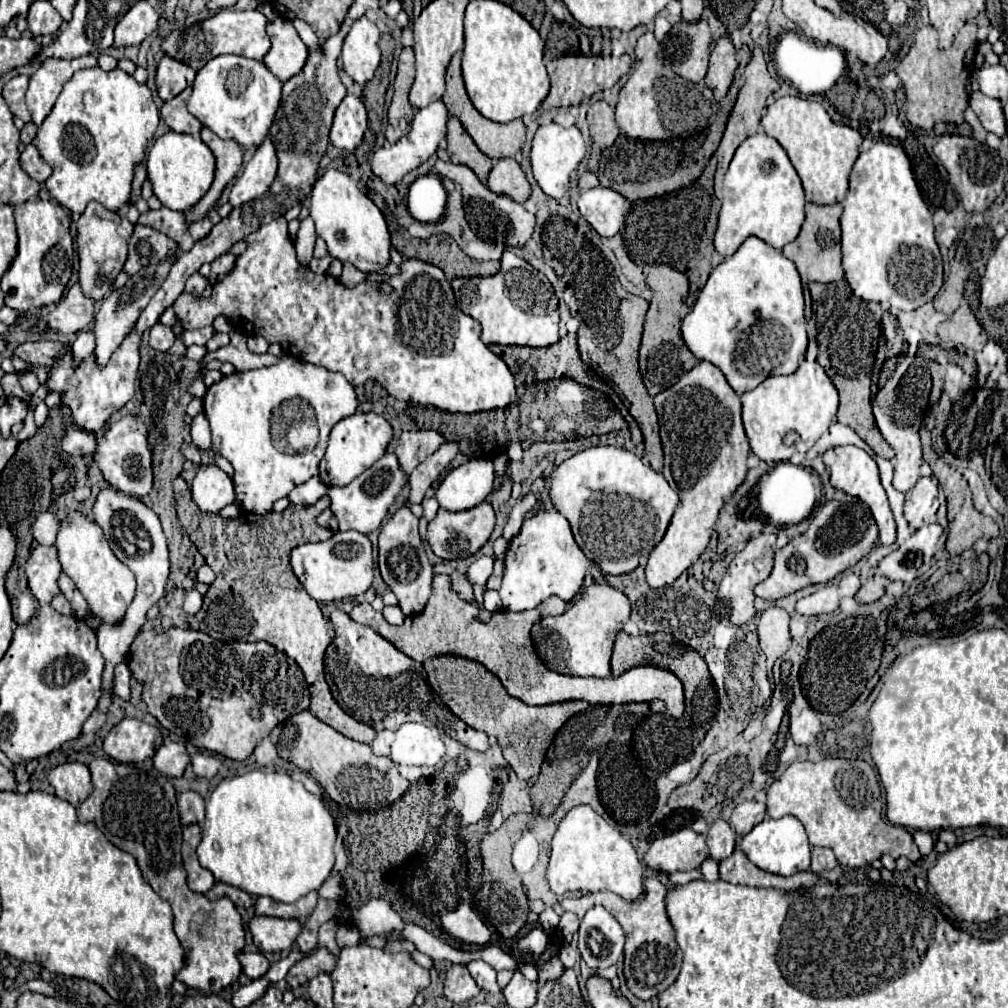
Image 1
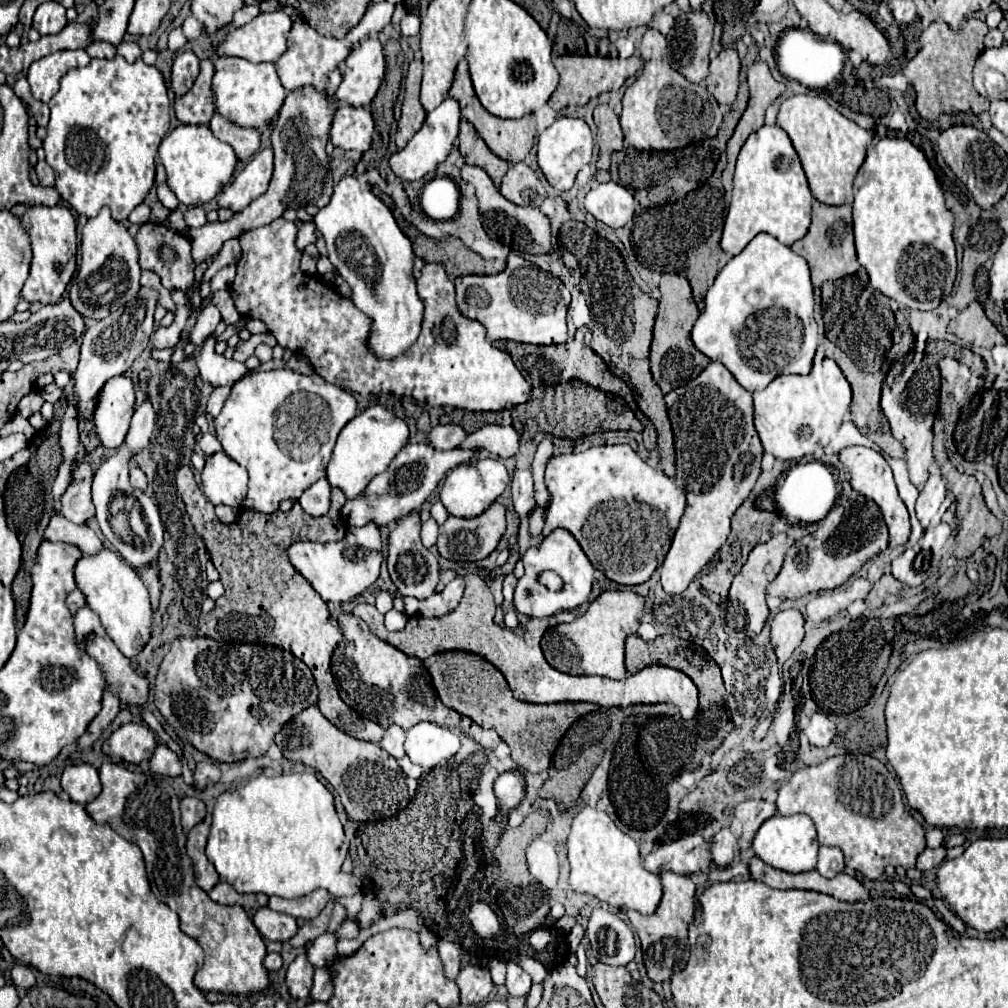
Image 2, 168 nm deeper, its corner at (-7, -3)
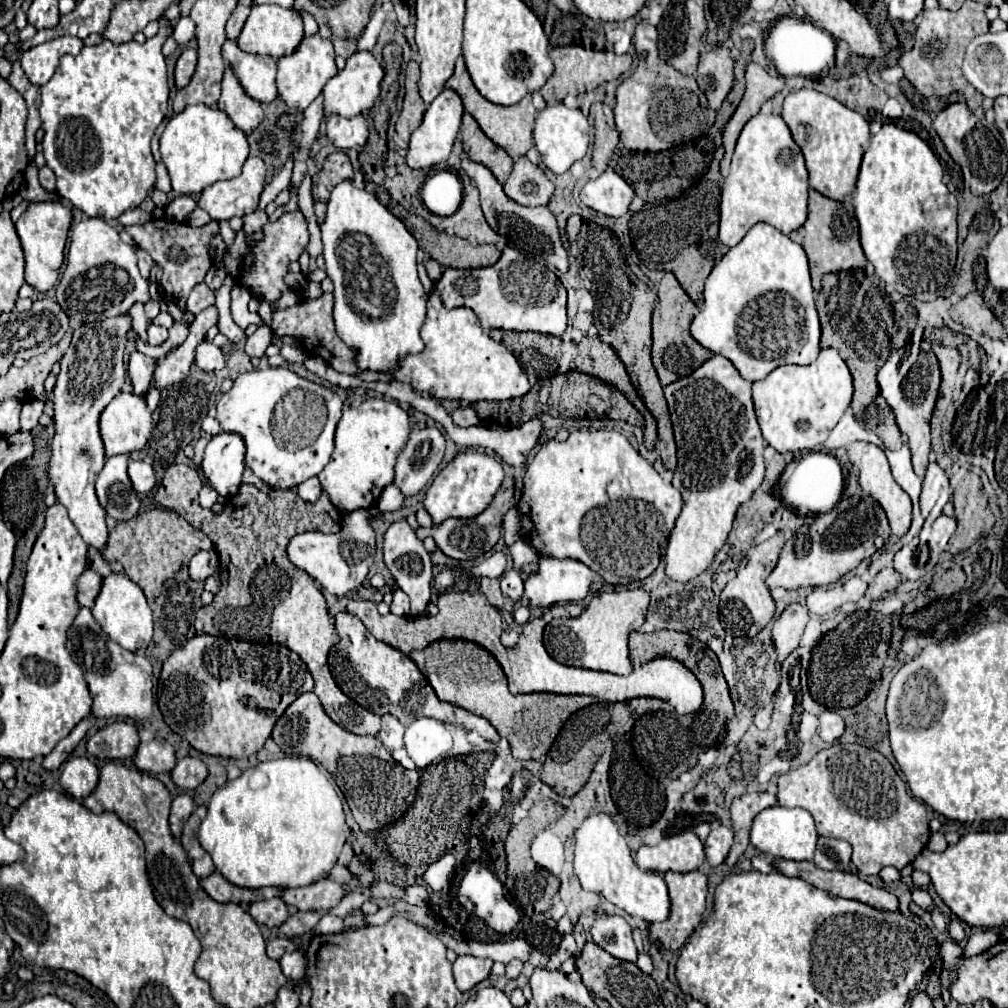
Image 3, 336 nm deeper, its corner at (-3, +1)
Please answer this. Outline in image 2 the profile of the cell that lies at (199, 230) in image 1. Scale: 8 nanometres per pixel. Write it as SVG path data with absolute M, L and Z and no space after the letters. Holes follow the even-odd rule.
M190 207L186 213L184 213L184 217L186 217L186 223L188 223L188 227L190 229L194 229L194 227L204 227L208 221L206 221L206 211L202 209L202 207Z

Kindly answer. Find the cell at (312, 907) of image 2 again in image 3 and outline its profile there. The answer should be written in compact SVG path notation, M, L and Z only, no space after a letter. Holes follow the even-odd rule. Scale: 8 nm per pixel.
M316 881L312 885L300 887L300 889L286 889L282 899L286 905L296 905L296 909L300 911L330 911L332 907L336 907L342 897L344 897L344 889L342 885L338 885L336 881Z

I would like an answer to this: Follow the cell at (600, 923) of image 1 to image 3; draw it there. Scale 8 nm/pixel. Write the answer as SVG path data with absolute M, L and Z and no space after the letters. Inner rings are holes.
M602 915L592 927L592 939L598 943L604 951L614 955L620 961L632 961L638 959L638 949L632 939L632 929L620 915Z

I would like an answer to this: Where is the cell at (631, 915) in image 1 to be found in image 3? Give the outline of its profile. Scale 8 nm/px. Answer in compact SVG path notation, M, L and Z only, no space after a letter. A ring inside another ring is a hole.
M668 871L664 877L670 891L672 911L666 921L650 925L650 941L658 941L662 951L676 951L684 945L688 935L702 923L702 913L706 909L706 895L708 895L708 877L702 871L690 871L690 873Z

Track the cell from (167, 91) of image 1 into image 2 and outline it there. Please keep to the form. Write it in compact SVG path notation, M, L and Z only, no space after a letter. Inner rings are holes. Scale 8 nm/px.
M184 51L174 59L172 65L172 91L176 97L182 97L190 91L198 77L198 57L192 51Z

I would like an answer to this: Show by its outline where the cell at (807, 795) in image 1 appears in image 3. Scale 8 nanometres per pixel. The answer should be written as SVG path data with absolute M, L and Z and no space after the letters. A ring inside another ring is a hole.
M834 743L832 747L818 751L810 763L780 775L778 805L802 807L810 811L816 821L818 835L848 841L854 849L852 863L858 867L860 875L876 875L886 865L892 865L898 871L904 869L924 851L930 839L928 813L924 803L920 803L910 795L910 791L906 789L906 783L882 753L878 753L876 749L868 749L864 745Z

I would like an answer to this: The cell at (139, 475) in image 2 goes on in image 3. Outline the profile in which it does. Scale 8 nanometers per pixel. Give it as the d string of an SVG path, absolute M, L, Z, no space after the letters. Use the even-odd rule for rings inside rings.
M130 461L128 463L128 477L132 481L134 491L140 497L148 497L150 491L154 489L154 485L156 485L154 469L152 469L152 465L148 465L144 461Z

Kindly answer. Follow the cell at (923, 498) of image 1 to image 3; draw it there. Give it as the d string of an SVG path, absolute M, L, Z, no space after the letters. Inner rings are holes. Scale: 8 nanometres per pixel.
M932 457L924 477L922 495L920 495L920 509L924 518L927 518L933 511L934 517L939 517L951 495L949 479Z

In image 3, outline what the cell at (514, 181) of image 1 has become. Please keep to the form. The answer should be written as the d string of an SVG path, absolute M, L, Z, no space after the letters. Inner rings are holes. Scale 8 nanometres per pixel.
M520 157L514 163L512 175L504 183L504 193L520 205L548 205L554 185L538 165Z

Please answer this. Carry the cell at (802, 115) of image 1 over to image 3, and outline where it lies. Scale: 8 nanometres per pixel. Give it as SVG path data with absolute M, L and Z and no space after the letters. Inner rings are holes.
M800 89L790 93L784 99L782 119L790 127L794 141L800 145L806 157L810 187L828 199L850 201L860 171L864 143L870 139L868 121L860 113L842 105L838 99L814 89Z

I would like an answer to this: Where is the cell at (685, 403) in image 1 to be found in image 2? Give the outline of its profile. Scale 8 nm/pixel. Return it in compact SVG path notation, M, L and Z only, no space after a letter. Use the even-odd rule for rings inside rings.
M712 361L696 379L668 393L666 407L676 449L674 479L684 489L688 505L662 563L660 583L666 593L682 593L688 579L694 579L724 545L734 511L750 495L760 475L762 443L752 423L752 393L740 387L718 361Z

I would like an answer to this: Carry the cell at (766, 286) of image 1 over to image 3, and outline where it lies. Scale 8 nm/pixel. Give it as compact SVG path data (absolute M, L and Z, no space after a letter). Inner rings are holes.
M756 223L708 275L704 307L694 317L690 331L702 347L730 359L740 375L752 383L780 365L816 361L820 321L804 249L776 227Z

